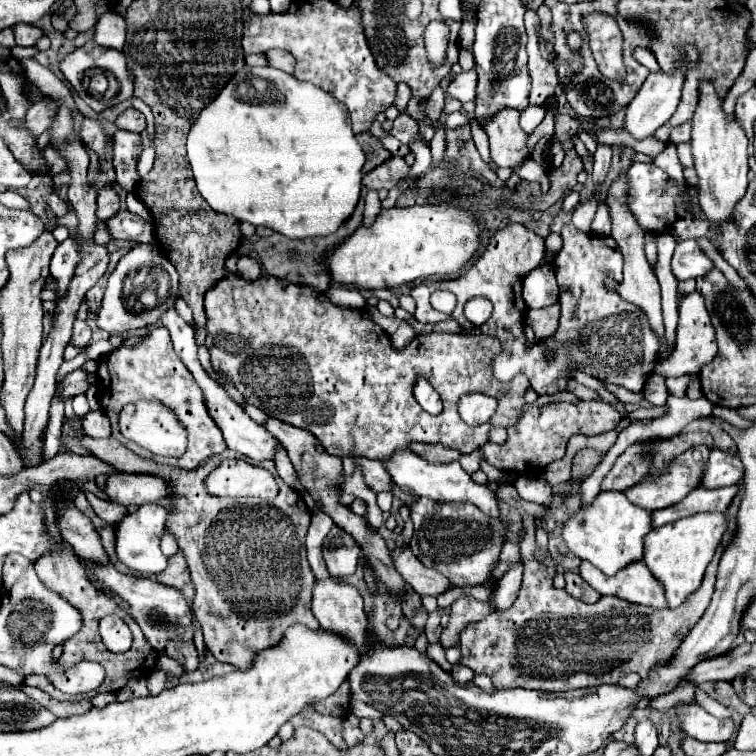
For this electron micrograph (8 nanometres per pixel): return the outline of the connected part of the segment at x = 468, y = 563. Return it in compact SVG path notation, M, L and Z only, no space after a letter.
M416 498L416 502L410 506L410 518L414 522L410 548L424 566L432 566L442 576L446 576L450 586L464 588L486 582L498 560L506 534L504 522L490 522L490 518L470 504L438 504L430 502L428 498Z

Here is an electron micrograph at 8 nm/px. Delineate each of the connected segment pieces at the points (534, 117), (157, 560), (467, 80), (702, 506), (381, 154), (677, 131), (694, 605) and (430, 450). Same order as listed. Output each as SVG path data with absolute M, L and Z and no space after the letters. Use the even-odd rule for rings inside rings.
M526 106L520 114L520 126L530 134L546 116L546 110L542 106Z
M144 504L136 512L126 514L116 524L116 556L130 570L142 574L160 574L166 568L166 556L160 550L160 538L168 520L168 510L160 504Z
M474 66L466 72L460 72L454 78L454 82L448 86L448 92L460 102L470 102L470 100L476 98L476 94L474 94L476 86L478 86L478 72L476 72L476 66Z
M736 486L718 488L718 490L702 490L702 488L692 490L682 502L652 512L652 526L658 528L698 512L724 512L730 500L734 498L734 494L736 494Z
M368 132L358 134L356 140L358 140L358 144L362 146L362 150L366 152L366 164L364 164L364 168L362 168L364 172L368 172L368 170L374 168L374 166L380 166L380 162L384 162L386 158L392 156L388 150L382 148L380 140L374 138L374 136L370 136Z
M684 122L680 126L676 126L670 134L670 142L672 144L678 144L678 142L688 142L690 140L690 130L692 130L692 122Z
M533 515L522 518L526 530L524 540L520 542L524 578L518 598L508 610L492 612L480 622L470 622L460 634L460 662L476 674L488 674L496 688L522 686L532 690L570 690L616 684L622 676L632 672L640 674L640 678L648 678L654 666L662 666L674 656L688 632L710 606L718 562L724 550L722 544L708 564L700 588L674 610L654 610L650 606L622 602L622 598L616 596L602 596L596 604L586 604L572 598L566 590L552 588L554 570L542 566L534 558L534 520ZM640 620L656 620L656 636L652 636L650 624L640 624ZM652 638L656 638L656 646L652 644Z
M416 444L410 446L410 450L414 454L418 454L420 458L424 458L426 462L430 464L442 464L442 462L452 462L452 460L458 460L460 458L460 452L458 450L452 450L452 448L444 448L444 446L428 446L428 444Z

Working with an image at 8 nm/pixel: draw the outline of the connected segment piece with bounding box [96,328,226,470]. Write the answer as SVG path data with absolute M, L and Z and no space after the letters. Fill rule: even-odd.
M154 328L138 344L134 346L122 344L116 352L110 352L104 358L100 358L96 376L98 376L96 386L98 386L98 396L100 396L98 400L100 400L102 410L110 418L112 436L118 442L122 442L126 448L130 448L134 454L142 458L150 458L158 464L168 464L168 466L190 470L190 468L198 468L208 456L216 456L226 450L222 432L218 430L218 426L214 426L214 420L206 414L206 406L202 406L202 394L198 394L198 386L194 386L192 374L186 370L182 360L174 354L170 334L166 328ZM138 398L154 398L154 400L166 402L170 408L174 408L174 412L178 412L178 418L188 430L188 448L180 458L154 456L148 450L140 448L138 444L122 438L118 430L118 410L122 410L126 402L134 402Z

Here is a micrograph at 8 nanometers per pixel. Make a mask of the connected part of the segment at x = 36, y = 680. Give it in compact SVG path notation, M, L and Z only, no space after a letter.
M28 676L24 682L26 682L28 686L40 688L40 690L48 692L52 698L60 698L60 700L82 700L82 698L90 698L90 696L92 696L92 692L90 692L90 694L80 694L80 696L68 696L68 694L56 690L56 686L54 686L46 676Z

